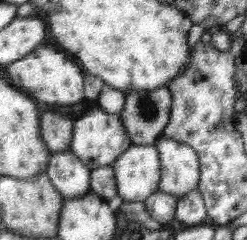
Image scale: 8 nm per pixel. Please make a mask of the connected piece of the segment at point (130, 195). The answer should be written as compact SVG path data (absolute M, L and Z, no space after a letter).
M155 145L131 146L112 167L117 200L141 202L161 190L162 159Z

